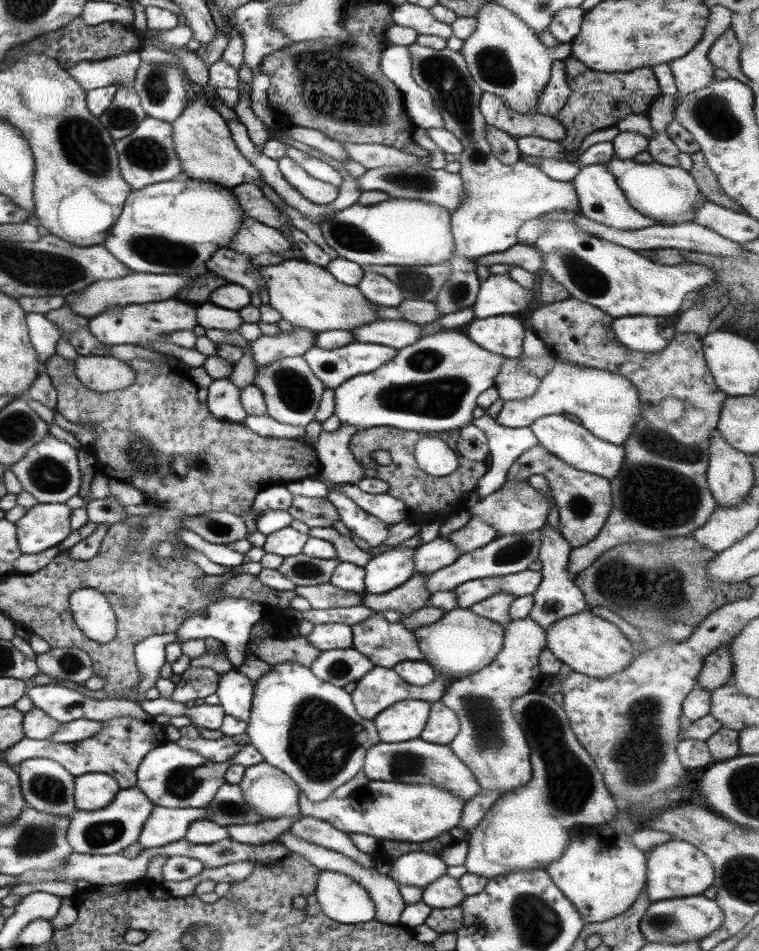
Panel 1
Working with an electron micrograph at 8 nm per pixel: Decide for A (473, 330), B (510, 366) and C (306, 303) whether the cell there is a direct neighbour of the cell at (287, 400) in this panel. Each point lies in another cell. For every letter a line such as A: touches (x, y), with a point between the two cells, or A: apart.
A: apart
B: apart
C: apart

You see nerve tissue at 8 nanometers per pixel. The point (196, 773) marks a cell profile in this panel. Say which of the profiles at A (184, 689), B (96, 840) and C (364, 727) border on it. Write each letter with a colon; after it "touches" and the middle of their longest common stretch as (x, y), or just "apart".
A: apart
B: touches (144, 796)
C: touches (256, 750)

